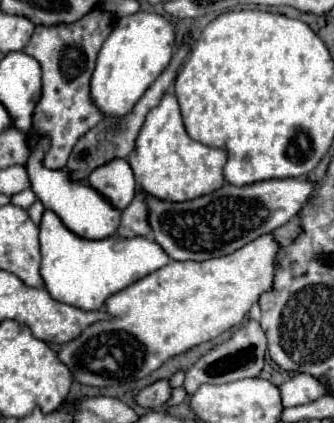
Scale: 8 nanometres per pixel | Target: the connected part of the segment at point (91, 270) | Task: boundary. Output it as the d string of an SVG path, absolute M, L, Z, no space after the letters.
M53 210L43 212L41 224L39 224L39 242L41 242L41 256L43 256L41 276L45 280L45 288L49 290L49 294L55 300L61 300L65 304L73 304L73 306L85 308L85 310L101 310L109 296L121 292L123 288L131 286L133 282L141 280L143 276L163 268L171 260L169 256L165 256L165 250L155 240L149 240L145 236L133 236L129 240L125 240L121 236L109 236L103 240L85 240L85 238L77 236L75 232L71 232Z

